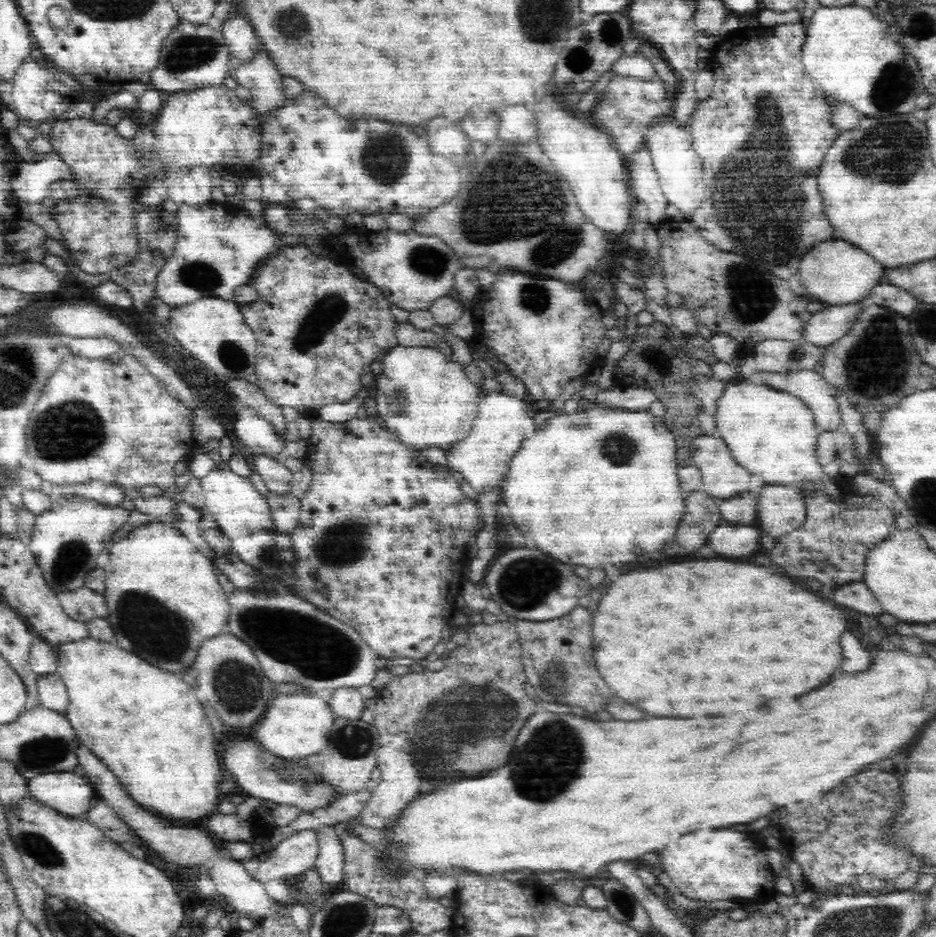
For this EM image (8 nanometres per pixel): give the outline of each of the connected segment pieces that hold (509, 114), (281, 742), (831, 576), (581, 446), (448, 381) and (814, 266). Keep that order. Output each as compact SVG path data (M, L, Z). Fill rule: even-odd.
M506 106L498 114L498 135L512 141L528 141L537 137L538 121L526 106Z
M302 694L274 696L262 712L262 722L256 724L252 740L272 758L297 764L307 756L321 753L327 745L334 723L332 709L326 698Z
M817 490L812 497L806 496L806 499L809 509L804 526L779 537L777 547L771 549L771 557L786 572L794 576L814 576L824 584L840 584L846 580L862 581L866 572L867 554L872 546L892 535L898 528L894 513L878 502L868 508L847 508L843 502L832 501Z
M592 406L591 409L575 414L561 413L552 418L544 420L544 424L540 428L534 428L534 432L530 436L518 444L518 450L510 456L508 460L508 468L504 478L500 478L502 482L498 482L500 486L500 500L502 504L508 508L508 518L514 524L514 530L518 530L524 538L524 544L540 550L542 554L550 556L552 560L560 560L562 564L574 568L574 566L582 566L588 570L596 570L596 568L606 568L606 566L616 566L620 562L636 562L640 560L640 556L648 556L656 550L660 550L664 544L668 544L674 538L676 526L680 522L682 512L684 512L684 493L678 488L676 481L675 463L675 438L660 424L660 419L651 415L647 411L630 413L626 411L606 411L606 409L598 409Z
M396 346L390 348L380 374L374 378L373 390L377 406L377 413L381 422L394 435L397 441L407 444L412 448L422 450L429 447L448 449L446 444L462 440L472 426L476 416L478 404L478 390L464 374L463 366L445 356L436 346Z
M832 238L812 246L798 262L797 274L807 293L831 304L854 302L867 296L875 285L883 281L886 268L860 246L840 238Z

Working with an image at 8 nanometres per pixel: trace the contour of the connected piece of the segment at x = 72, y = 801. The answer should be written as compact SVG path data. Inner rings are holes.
M44 772L27 779L27 788L35 796L66 814L84 816L94 803L95 788L86 775Z

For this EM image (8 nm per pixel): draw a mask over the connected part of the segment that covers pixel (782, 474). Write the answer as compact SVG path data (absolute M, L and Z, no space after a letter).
M729 380L725 382L724 391L721 392L720 396L713 401L713 410L712 418L714 418L714 436L722 439L724 441L724 446L728 447L732 458L744 468L747 468L748 471L754 475L760 475L765 484L791 484L799 486L799 483L804 479L810 479L813 481L816 476L823 476L822 471L820 470L820 465L816 463L814 459L814 440L818 434L817 430L812 425L812 417L810 417L810 411L804 409L804 405L800 405L800 401L794 396L790 396L786 393L772 391L770 388L767 388L760 383L752 383L740 380Z

